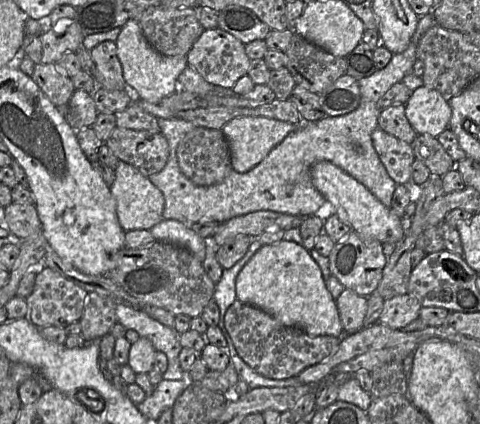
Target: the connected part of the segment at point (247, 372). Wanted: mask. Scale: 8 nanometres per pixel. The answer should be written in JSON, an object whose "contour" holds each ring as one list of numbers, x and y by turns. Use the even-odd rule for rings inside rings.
{"contour":[[224,333,226,340,228,342,226,348,229,352,230,365,232,365,237,372,240,379,244,380,250,389,260,388,260,387,296,387,304,385,301,383,297,376,288,379,270,379,256,373,249,365,247,365,241,357,237,354,235,347,228,333]]}

